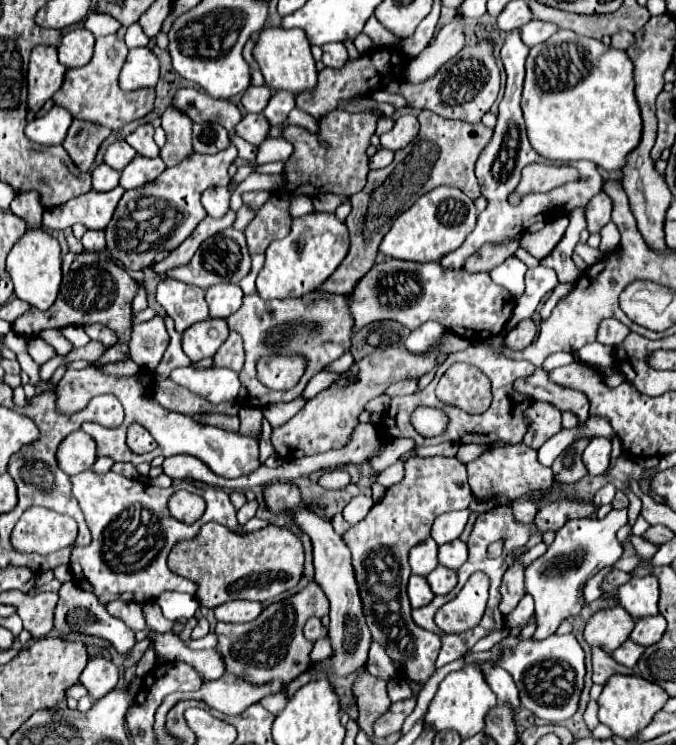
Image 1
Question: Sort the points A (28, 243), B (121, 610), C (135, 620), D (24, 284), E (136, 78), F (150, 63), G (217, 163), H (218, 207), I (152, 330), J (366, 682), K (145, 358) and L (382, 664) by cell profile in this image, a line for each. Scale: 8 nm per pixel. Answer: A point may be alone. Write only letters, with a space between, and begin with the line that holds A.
A D
B C
E F
G
H
I K
J
L

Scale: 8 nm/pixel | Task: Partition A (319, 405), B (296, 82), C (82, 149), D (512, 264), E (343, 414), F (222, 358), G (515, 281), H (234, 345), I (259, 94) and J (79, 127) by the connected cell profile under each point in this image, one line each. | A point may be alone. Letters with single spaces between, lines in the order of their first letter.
A E
B
C J
D G
F H
I

